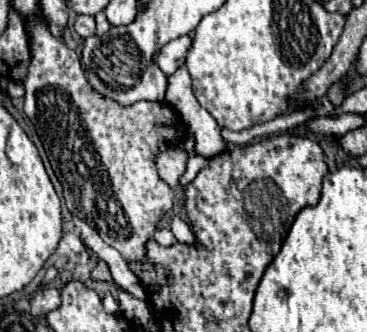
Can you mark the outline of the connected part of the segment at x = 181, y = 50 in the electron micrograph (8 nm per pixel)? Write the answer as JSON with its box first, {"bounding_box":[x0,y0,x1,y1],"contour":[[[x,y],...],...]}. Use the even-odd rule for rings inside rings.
{"bounding_box":[156,36,192,76],"contour":[[[180,36],[180,38],[168,42],[168,44],[158,52],[158,58],[156,58],[158,68],[160,68],[166,76],[174,74],[174,72],[186,62],[186,52],[188,52],[190,44],[192,44],[192,38],[190,38],[190,36]]]}

